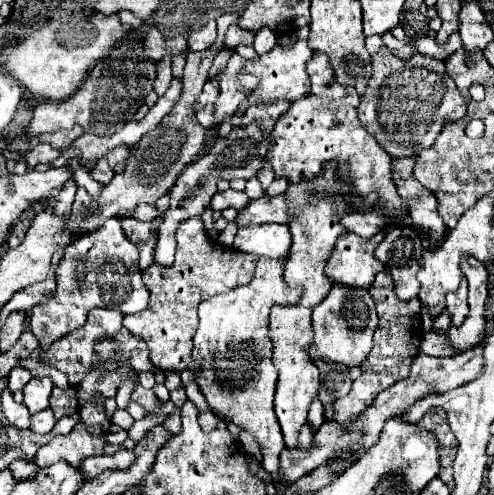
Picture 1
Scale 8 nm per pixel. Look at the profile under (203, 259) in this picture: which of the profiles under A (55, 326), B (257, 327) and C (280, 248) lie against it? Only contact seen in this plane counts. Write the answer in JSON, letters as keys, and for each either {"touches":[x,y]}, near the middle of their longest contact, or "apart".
{"A":{"touches":[148,296]},"B":{"touches":[206,299]},"C":{"touches":[244,251]}}

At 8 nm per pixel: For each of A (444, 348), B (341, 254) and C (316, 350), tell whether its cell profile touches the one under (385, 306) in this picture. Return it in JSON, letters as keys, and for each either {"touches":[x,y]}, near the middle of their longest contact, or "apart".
{"A":{"touches":[421,341]},"B":{"touches":[374,278]},"C":{"touches":[375,328]}}

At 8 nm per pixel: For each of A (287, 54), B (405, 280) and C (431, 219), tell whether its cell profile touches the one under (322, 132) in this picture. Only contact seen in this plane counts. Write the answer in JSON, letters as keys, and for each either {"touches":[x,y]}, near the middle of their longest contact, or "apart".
{"A":{"touches":[309,80]},"B":{"touches":[405,226]},"C":{"touches":[396,187]}}

